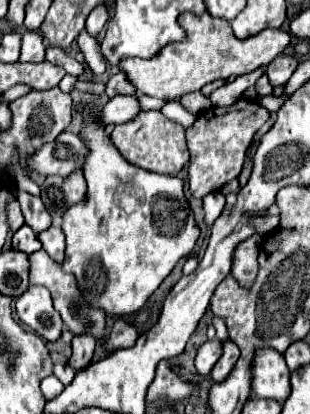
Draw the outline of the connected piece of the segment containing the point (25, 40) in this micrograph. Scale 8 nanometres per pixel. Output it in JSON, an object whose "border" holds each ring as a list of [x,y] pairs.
{"border":[[[26,31],[22,35],[22,53],[20,53],[20,61],[32,61],[32,63],[40,63],[44,61],[44,37],[36,31]]]}

